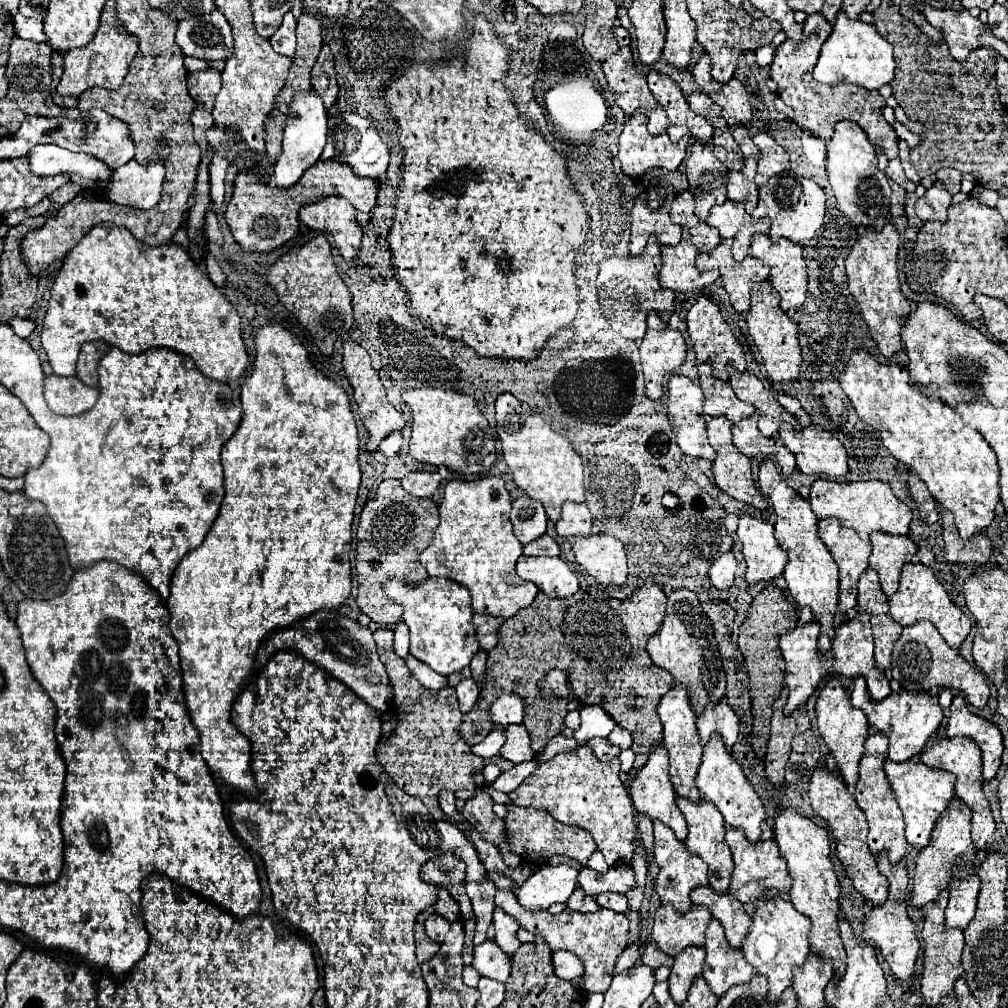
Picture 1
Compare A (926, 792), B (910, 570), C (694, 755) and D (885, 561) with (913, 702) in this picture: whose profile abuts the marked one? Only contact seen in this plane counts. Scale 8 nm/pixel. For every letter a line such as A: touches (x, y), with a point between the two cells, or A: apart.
A: touches (900, 762)
B: apart
C: apart
D: apart

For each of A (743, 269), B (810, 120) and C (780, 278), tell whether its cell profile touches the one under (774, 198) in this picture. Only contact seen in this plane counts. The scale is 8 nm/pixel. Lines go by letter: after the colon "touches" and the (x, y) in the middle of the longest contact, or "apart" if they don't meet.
A: apart
B: apart
C: touches (784, 238)

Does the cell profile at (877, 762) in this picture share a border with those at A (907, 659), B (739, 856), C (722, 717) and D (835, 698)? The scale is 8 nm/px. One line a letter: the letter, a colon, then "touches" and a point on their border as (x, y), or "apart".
A: apart
B: apart
C: apart
D: touches (861, 758)

